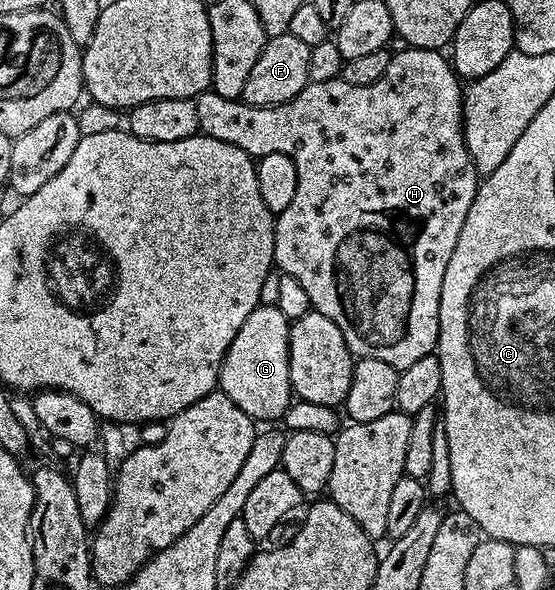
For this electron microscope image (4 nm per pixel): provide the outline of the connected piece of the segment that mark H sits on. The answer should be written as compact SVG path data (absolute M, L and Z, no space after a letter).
M416 46L402 49L396 49L392 53L389 68L385 68L385 76L381 76L377 84L349 84L342 76L325 80L323 83L308 81L307 87L297 92L293 100L280 106L249 106L240 99L217 96L214 92L200 94L194 99L200 135L213 140L225 140L227 146L241 148L243 153L256 159L264 158L273 152L281 152L289 156L293 164L297 164L297 192L289 203L289 208L285 208L285 212L275 218L274 265L303 289L303 294L311 301L313 309L329 316L329 320L333 320L333 324L341 328L341 336L345 336L345 344L355 358L385 360L385 364L393 364L398 371L409 368L409 364L421 360L421 356L432 353L438 347L441 284L445 280L445 268L449 268L449 256L453 256L453 248L457 248L457 236L461 236L461 228L465 228L465 216L469 216L469 208L473 208L473 200L477 196L481 181L481 175L473 164L463 135L465 90L454 66L437 50Z

